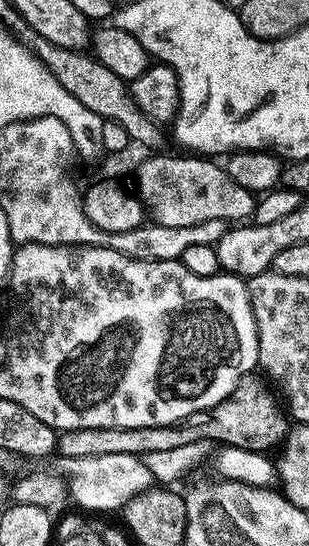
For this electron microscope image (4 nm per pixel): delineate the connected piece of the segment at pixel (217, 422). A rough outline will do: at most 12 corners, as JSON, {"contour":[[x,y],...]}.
{"contour":[[261,376],[177,425],[68,429],[72,459],[219,441],[269,454],[292,425]]}

